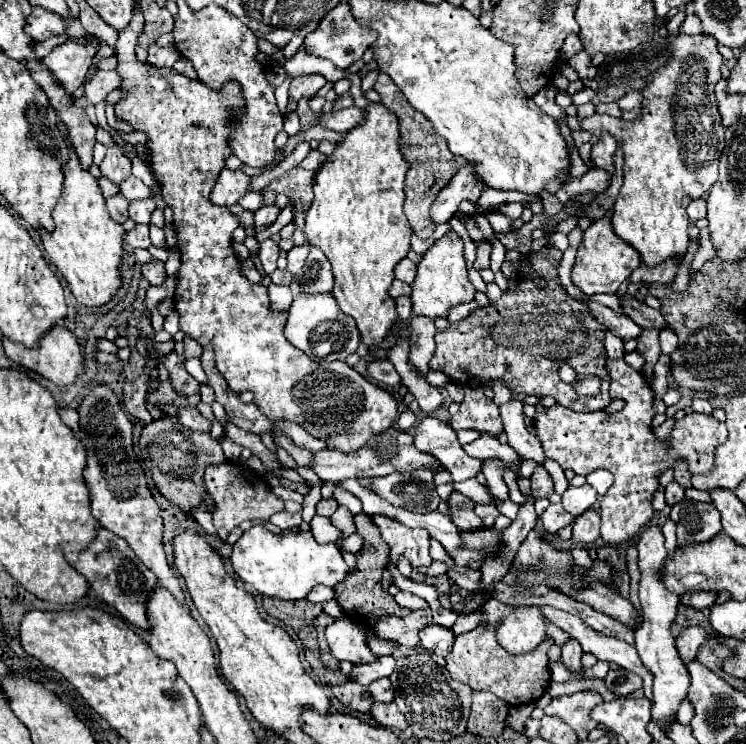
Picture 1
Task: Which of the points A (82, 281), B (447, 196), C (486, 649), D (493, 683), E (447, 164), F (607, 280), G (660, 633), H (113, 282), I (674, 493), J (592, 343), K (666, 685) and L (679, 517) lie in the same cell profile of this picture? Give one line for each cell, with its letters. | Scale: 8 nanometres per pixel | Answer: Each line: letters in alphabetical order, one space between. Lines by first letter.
A H
B
C D
E
F
G K
I
J
L

